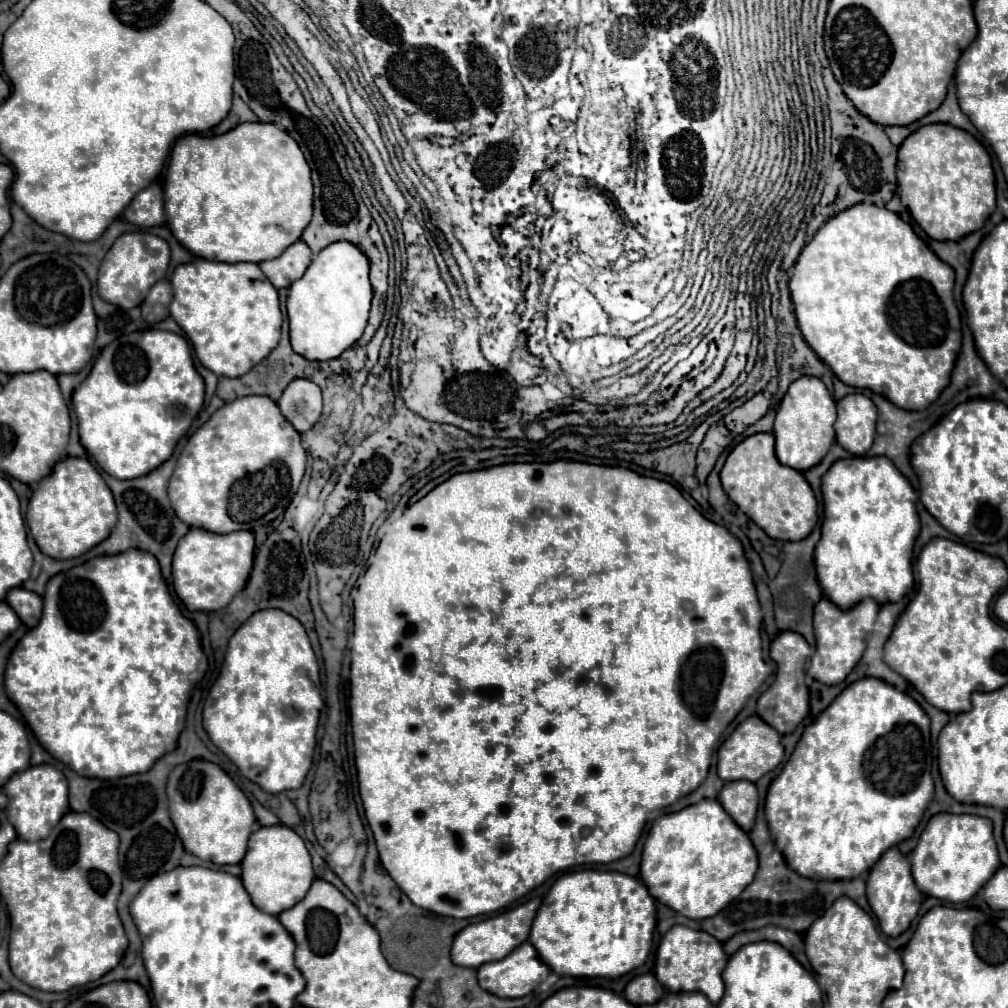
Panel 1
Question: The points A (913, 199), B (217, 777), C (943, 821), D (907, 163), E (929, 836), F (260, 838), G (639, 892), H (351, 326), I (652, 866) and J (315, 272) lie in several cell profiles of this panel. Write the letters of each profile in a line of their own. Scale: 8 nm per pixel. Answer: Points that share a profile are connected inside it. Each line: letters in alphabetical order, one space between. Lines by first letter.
A D
B
C E
F
G
H J
I

